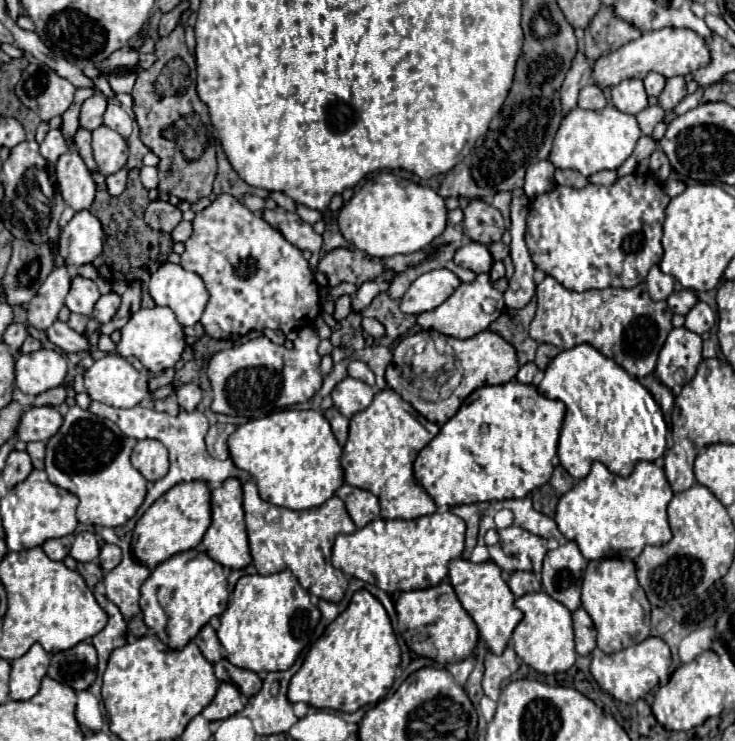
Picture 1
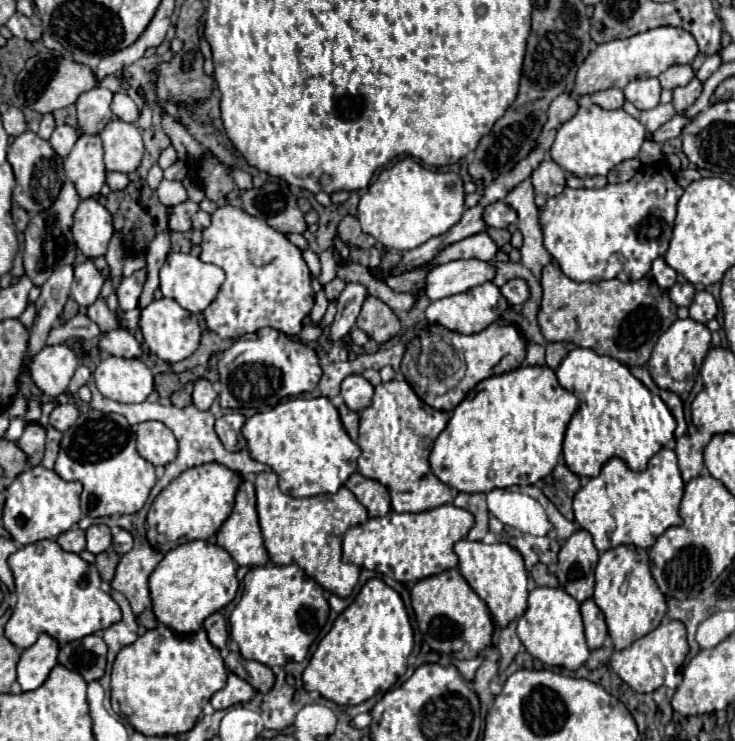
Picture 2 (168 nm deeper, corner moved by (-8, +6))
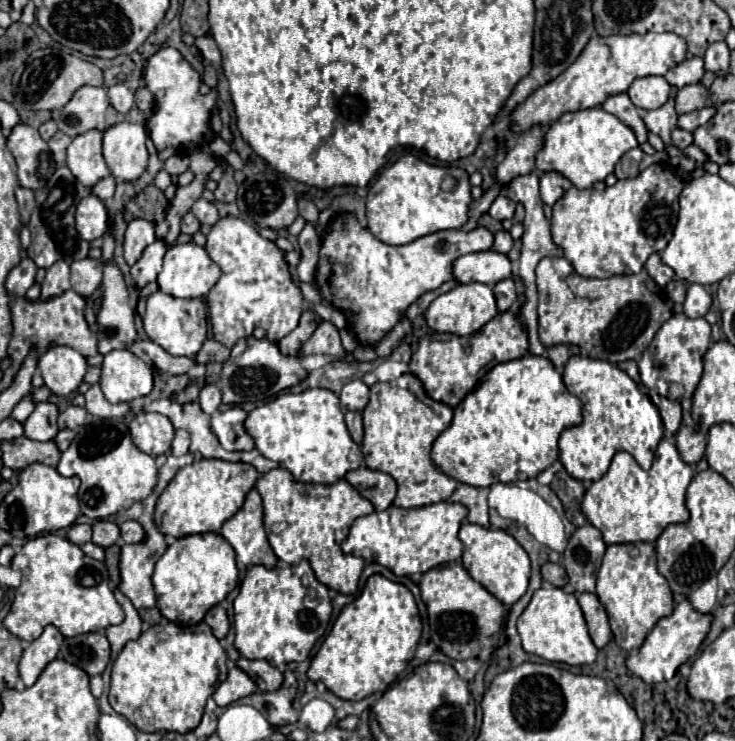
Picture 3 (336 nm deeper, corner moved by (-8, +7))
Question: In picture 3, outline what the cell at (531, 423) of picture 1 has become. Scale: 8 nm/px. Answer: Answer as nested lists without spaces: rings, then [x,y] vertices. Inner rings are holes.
[[[527,354],[517,360],[509,360],[497,364],[493,370],[485,374],[479,386],[465,396],[465,400],[455,408],[453,422],[433,444],[431,460],[439,466],[447,476],[455,478],[461,484],[469,484],[475,488],[485,488],[496,482],[517,482],[537,478],[545,468],[549,468],[559,458],[557,440],[559,434],[581,422],[581,402],[577,396],[569,394],[565,388],[561,374],[553,368],[553,364],[545,356]]]

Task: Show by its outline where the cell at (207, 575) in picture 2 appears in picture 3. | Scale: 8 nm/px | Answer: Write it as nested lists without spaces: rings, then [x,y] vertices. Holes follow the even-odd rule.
[[[213,532],[177,538],[157,560],[153,572],[157,608],[161,610],[161,614],[169,622],[185,626],[193,626],[205,620],[211,626],[215,638],[219,640],[227,636],[229,618],[227,612],[215,604],[223,602],[227,594],[237,586],[237,582],[239,582],[239,572],[235,564],[235,552],[223,536]]]

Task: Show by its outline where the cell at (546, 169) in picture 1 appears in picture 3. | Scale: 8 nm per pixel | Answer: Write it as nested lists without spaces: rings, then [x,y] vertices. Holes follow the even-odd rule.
[[[543,172],[539,176],[539,192],[541,192],[541,200],[549,206],[553,206],[563,192],[567,192],[573,184],[559,172]]]

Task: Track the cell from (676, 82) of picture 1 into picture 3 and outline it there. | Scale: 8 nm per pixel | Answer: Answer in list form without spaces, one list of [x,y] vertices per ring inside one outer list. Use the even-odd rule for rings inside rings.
[[[701,82],[683,86],[675,98],[677,114],[685,114],[685,112],[693,112],[693,110],[703,108],[707,104],[707,96],[709,96],[709,90]]]

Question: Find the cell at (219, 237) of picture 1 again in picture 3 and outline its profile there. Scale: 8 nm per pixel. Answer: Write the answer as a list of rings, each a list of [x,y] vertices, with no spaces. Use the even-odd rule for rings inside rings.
[[[225,216],[207,234],[205,250],[223,272],[207,296],[209,320],[217,342],[233,348],[239,338],[251,336],[257,326],[267,330],[269,340],[279,342],[297,328],[305,300],[291,278],[285,252],[275,242],[265,240],[255,226],[241,218]]]

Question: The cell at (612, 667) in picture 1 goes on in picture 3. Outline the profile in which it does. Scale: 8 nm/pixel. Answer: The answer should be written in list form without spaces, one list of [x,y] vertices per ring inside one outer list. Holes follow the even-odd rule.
[[[681,602],[679,606],[675,606],[671,616],[665,616],[655,624],[655,628],[647,634],[643,646],[627,656],[625,664],[629,672],[633,672],[637,678],[641,678],[647,684],[670,680],[682,664],[697,654],[703,638],[709,632],[709,626],[711,626],[709,614],[697,612],[689,602]]]

